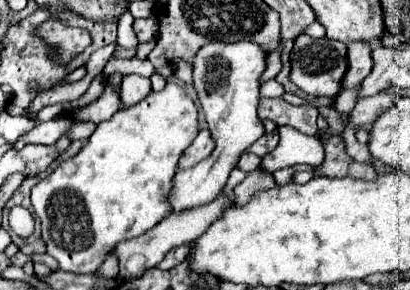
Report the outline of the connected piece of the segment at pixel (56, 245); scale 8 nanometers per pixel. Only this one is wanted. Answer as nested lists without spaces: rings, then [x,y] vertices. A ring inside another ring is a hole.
[[[168,83],[162,91],[152,91],[140,103],[118,109],[112,119],[102,121],[78,155],[62,161],[48,177],[32,187],[32,207],[42,223],[42,239],[48,247],[48,255],[58,261],[62,271],[94,273],[120,241],[142,235],[172,211],[172,179],[180,155],[196,139],[196,115],[196,105],[184,89]]]

